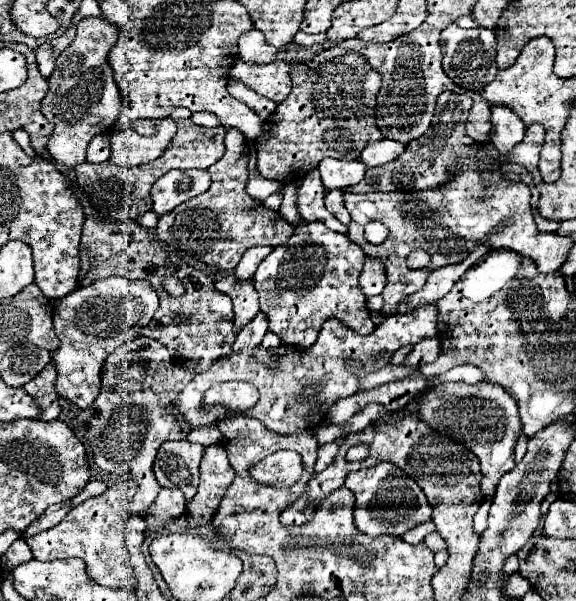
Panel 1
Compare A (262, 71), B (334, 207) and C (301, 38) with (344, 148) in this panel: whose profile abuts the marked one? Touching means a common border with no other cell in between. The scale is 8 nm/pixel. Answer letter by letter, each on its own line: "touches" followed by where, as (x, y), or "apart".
A: touches (270, 62)
B: apart
C: touches (309, 46)

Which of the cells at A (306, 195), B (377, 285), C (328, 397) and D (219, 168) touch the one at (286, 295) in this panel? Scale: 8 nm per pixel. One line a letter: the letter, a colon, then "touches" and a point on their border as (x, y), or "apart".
A: touches (326, 226)
B: touches (358, 281)
C: touches (319, 331)
D: touches (287, 241)

